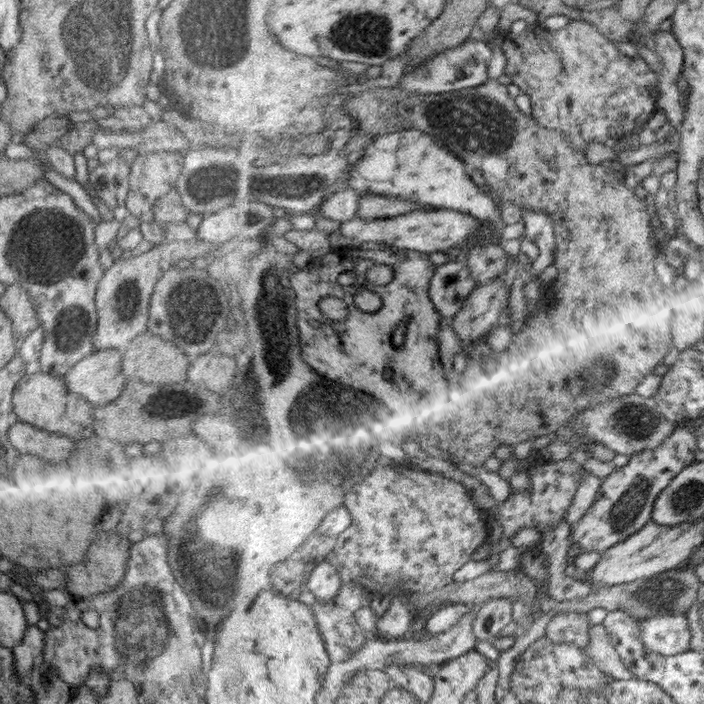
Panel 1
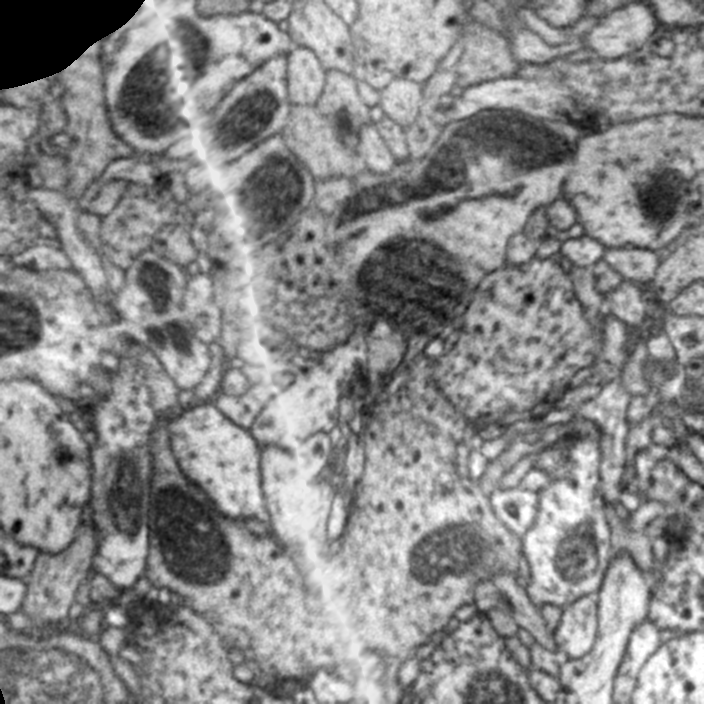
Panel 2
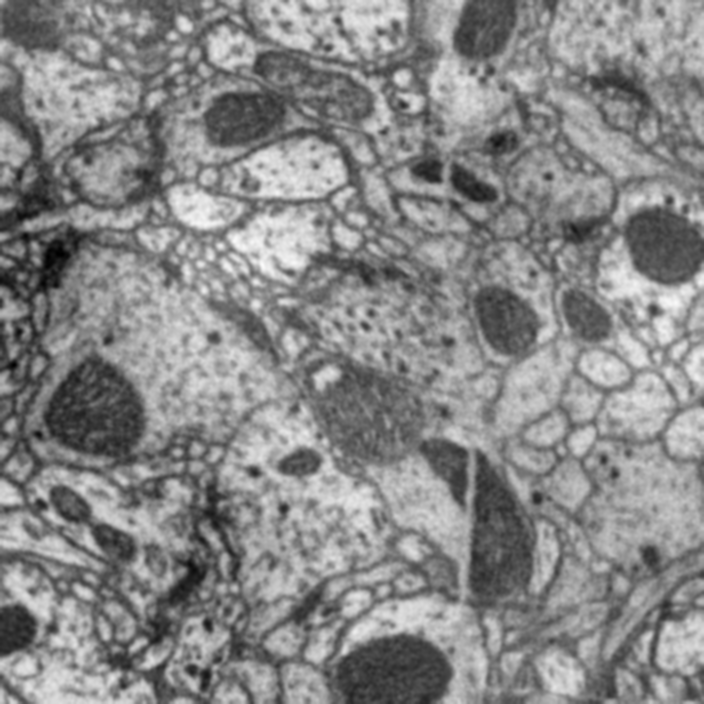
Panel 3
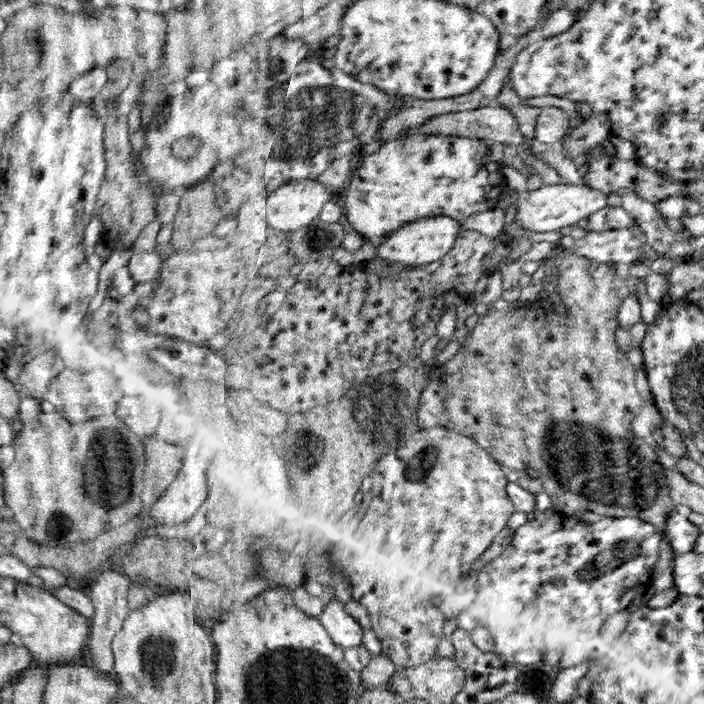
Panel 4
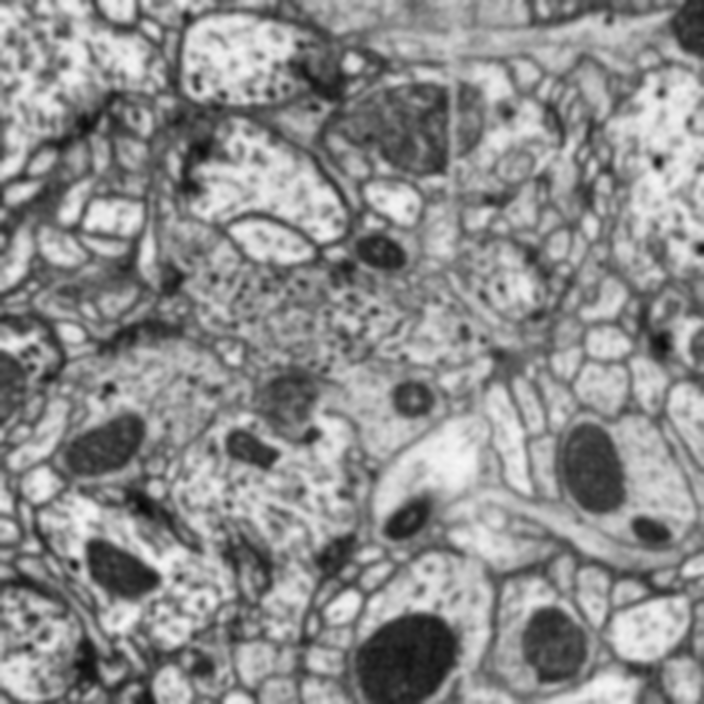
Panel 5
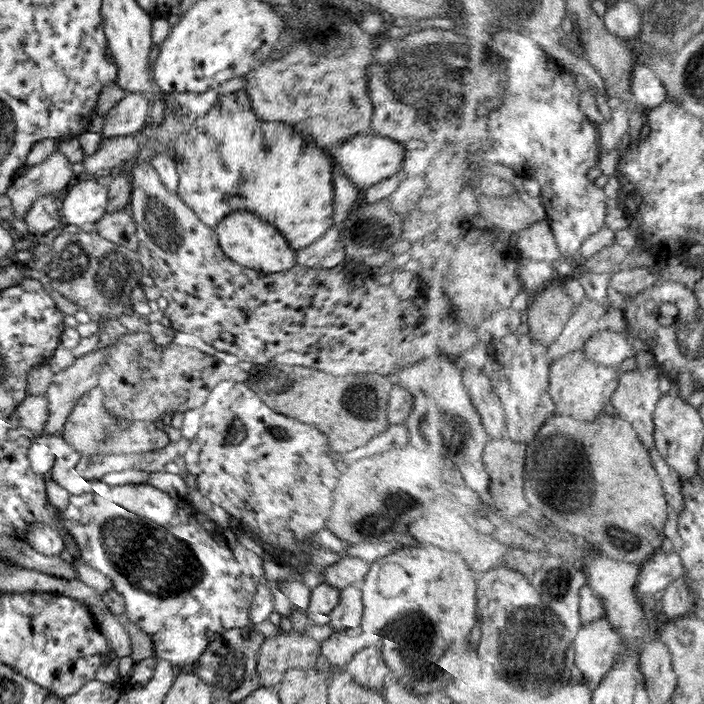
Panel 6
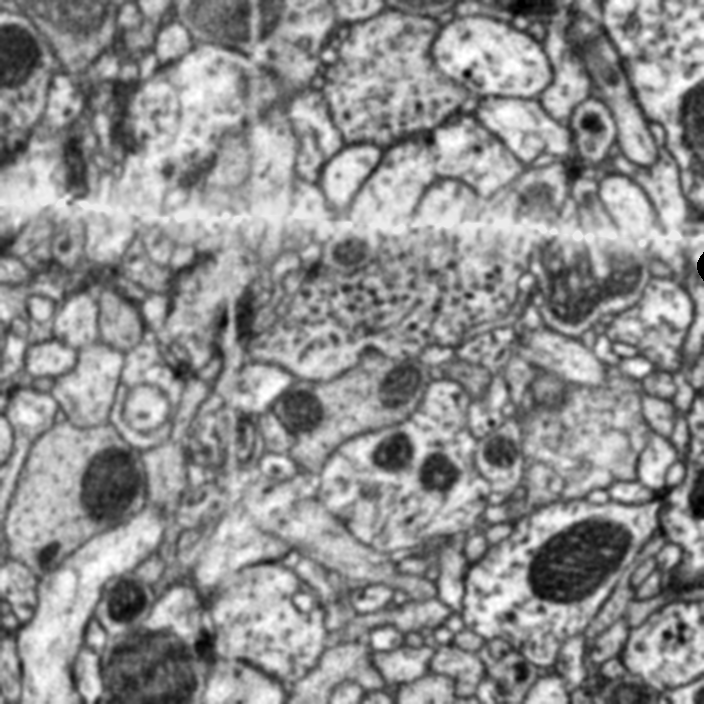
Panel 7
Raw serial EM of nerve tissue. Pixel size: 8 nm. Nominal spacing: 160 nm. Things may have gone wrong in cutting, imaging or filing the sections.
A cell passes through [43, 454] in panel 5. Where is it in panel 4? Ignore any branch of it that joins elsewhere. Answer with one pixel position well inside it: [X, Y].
[701, 500]

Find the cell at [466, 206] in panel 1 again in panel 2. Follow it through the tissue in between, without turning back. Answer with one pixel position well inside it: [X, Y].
[225, 460]

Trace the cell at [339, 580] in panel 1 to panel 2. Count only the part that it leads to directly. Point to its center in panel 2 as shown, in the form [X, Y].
[584, 253]

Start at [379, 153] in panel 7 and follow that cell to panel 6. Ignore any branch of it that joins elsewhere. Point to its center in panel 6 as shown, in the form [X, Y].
[374, 161]

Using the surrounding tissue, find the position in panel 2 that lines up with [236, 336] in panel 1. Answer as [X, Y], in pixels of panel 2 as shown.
[303, 227]

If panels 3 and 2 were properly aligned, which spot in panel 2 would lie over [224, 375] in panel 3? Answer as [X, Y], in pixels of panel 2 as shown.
[407, 444]

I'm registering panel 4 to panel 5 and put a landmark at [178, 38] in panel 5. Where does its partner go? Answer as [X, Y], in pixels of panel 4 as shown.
[510, 46]

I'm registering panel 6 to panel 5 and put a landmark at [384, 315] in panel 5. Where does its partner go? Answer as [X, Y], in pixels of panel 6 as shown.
[364, 301]

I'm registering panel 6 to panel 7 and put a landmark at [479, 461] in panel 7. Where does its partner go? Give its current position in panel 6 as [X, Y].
[201, 439]

